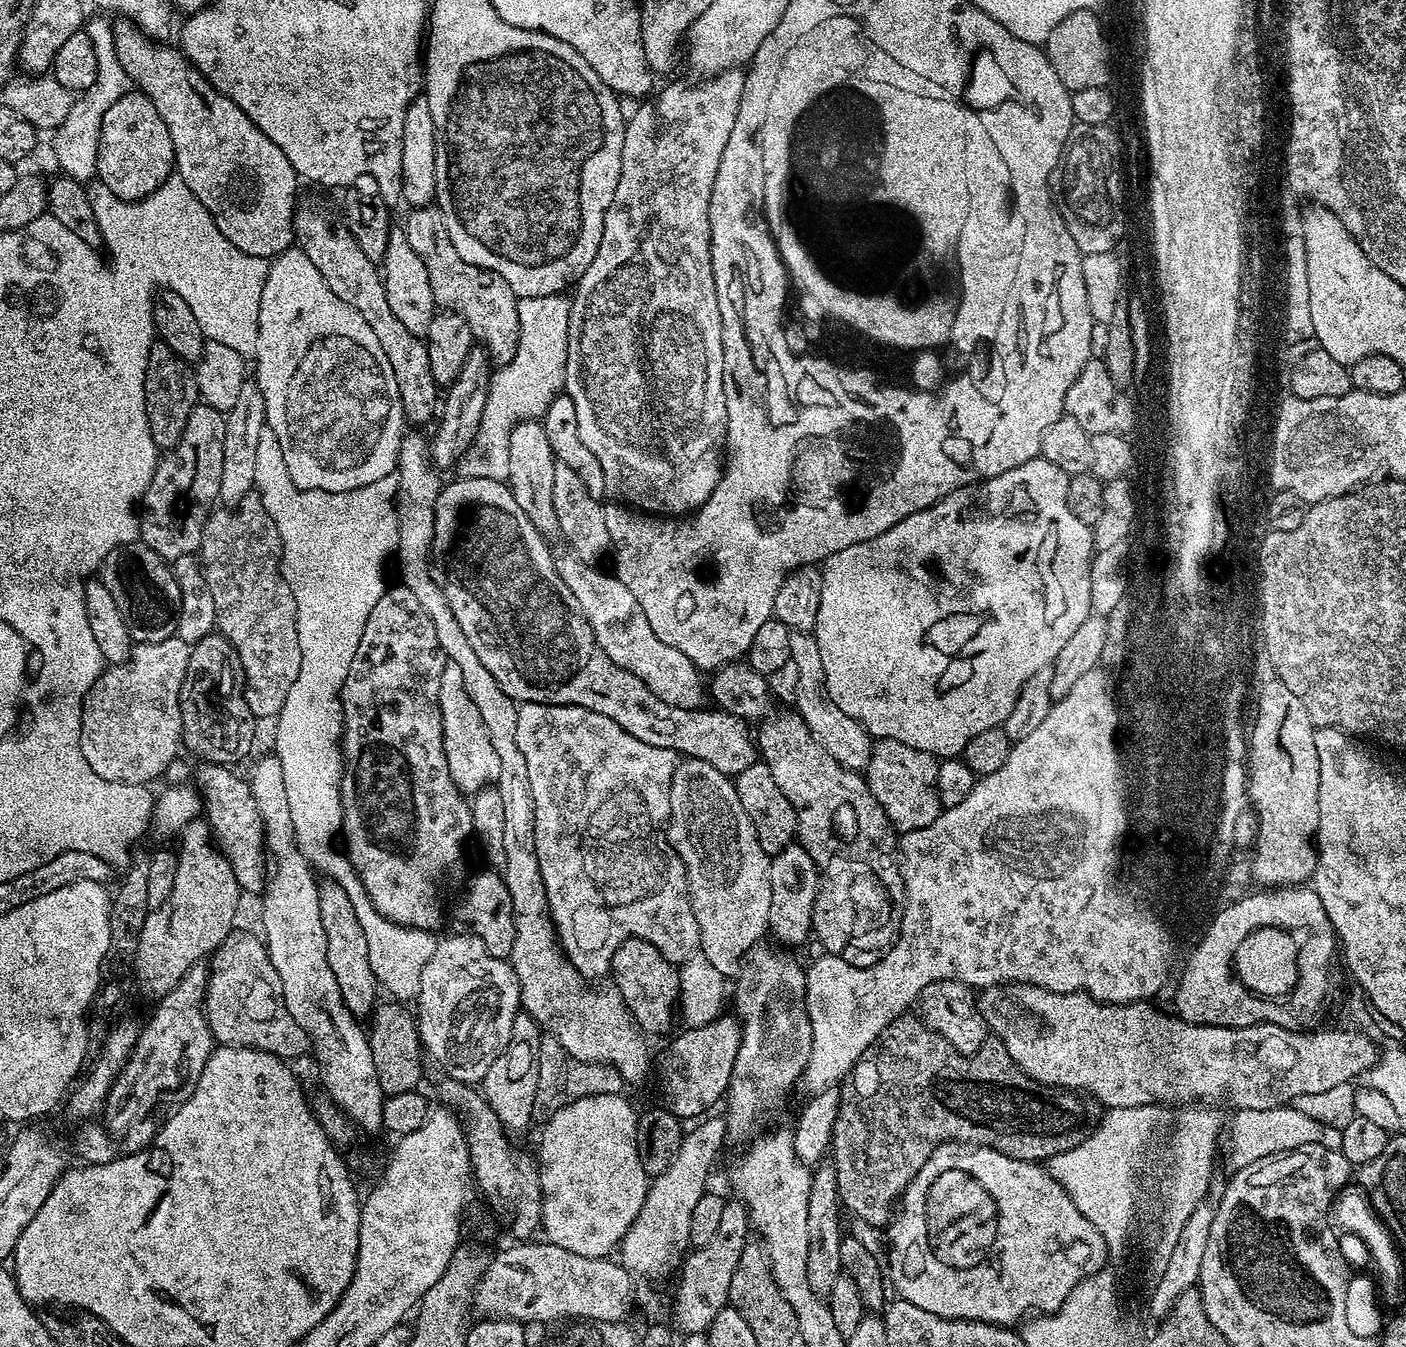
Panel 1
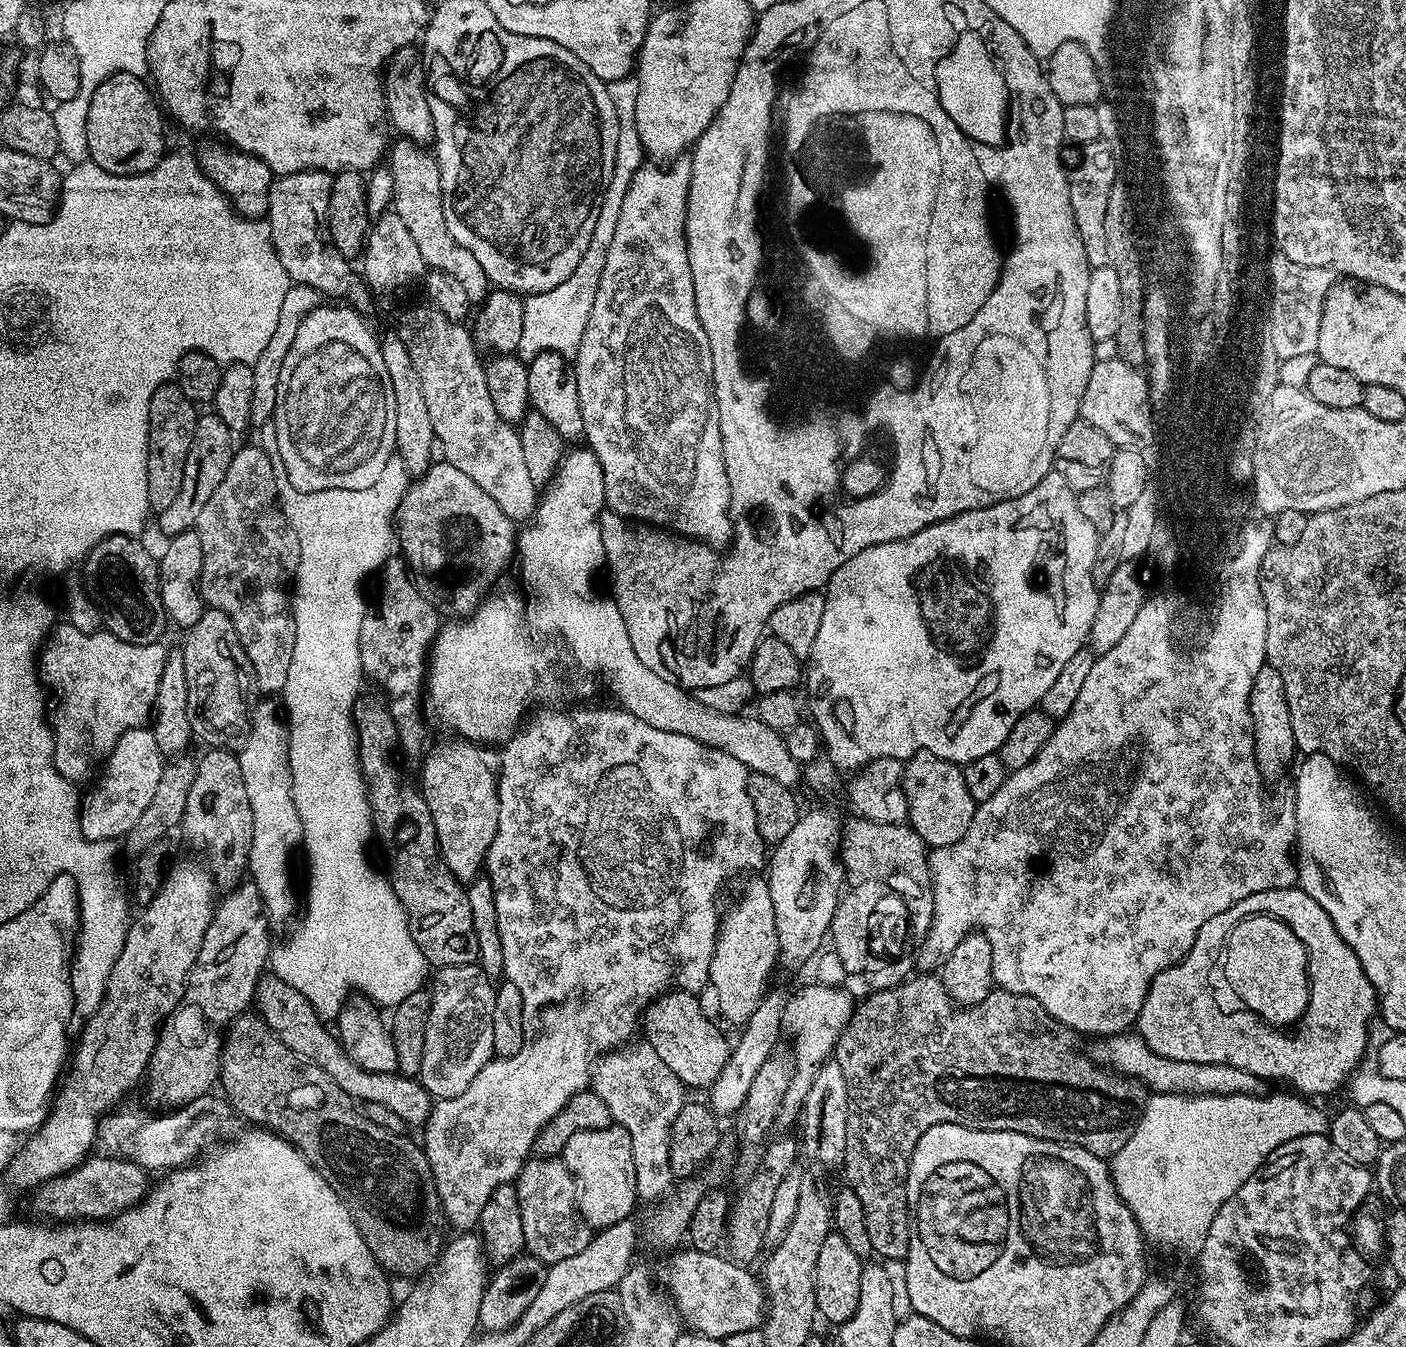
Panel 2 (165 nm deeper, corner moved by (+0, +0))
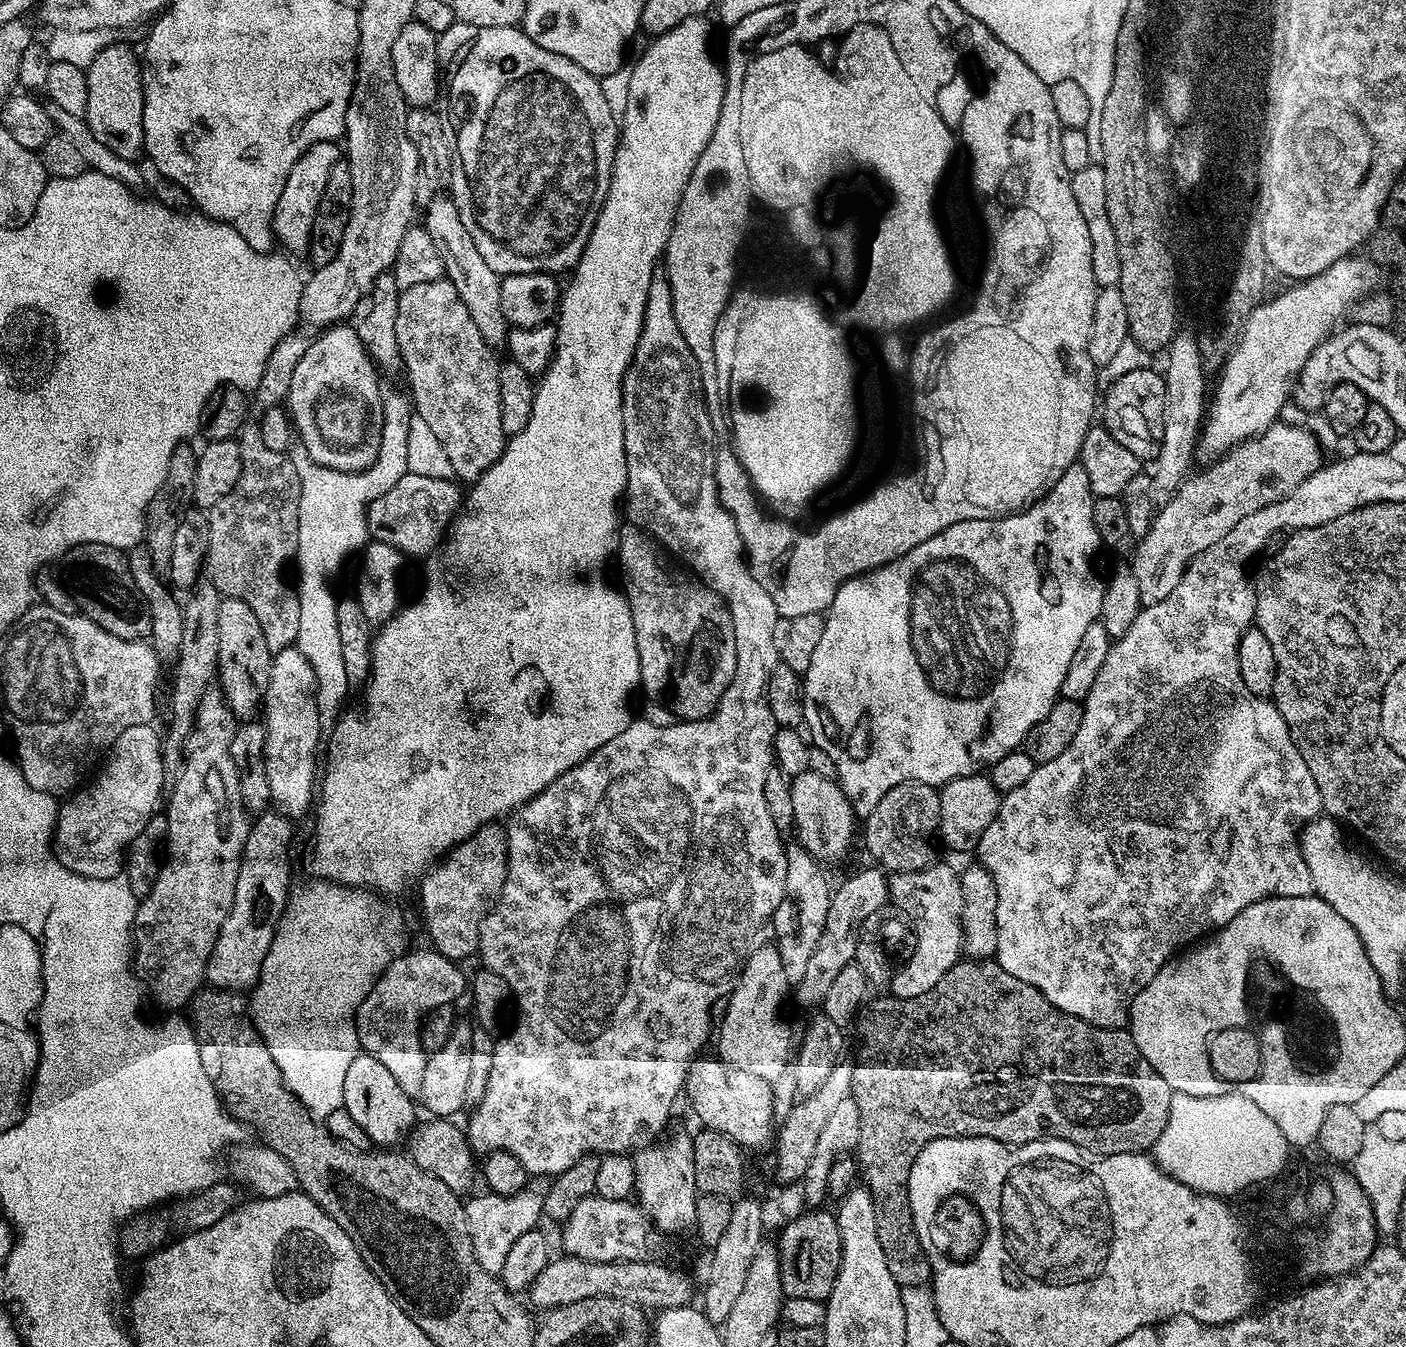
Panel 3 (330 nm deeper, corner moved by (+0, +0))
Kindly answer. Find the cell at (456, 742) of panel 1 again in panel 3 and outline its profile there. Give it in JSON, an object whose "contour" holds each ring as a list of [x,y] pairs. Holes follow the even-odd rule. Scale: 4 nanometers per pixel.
{"contour":[[[499,823],[485,824],[463,844],[456,845],[435,866],[428,869],[419,881],[420,908],[424,911],[424,928],[428,931],[431,947],[446,958],[464,962],[467,956],[475,957],[480,946],[482,922],[499,897],[508,877],[508,838]]]}

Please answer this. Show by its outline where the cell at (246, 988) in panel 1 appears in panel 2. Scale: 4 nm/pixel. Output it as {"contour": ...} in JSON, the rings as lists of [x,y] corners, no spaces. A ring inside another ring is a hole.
{"contour":[[[275,974],[261,975],[260,985],[256,988],[254,1008],[261,1019],[272,1027],[274,1034],[278,1034],[278,1038],[282,1038],[286,1046],[290,1046],[290,1050],[326,1070],[326,1074],[330,1074],[338,1082],[338,1086],[342,1086],[342,1090],[351,1100],[364,1104],[381,1103],[394,1114],[398,1114],[406,1126],[427,1125],[434,1098],[421,1086],[419,1079],[402,1076],[396,1072],[362,1070],[348,1057],[337,1033],[320,1019],[308,999],[298,994],[298,990],[286,986],[286,982],[282,982]]]}

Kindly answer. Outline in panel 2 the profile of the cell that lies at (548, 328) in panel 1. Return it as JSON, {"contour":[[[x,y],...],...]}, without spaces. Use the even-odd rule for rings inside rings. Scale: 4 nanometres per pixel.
{"contour":[[[635,75],[607,81],[607,85],[610,102],[614,104],[614,110],[618,114],[618,147],[614,149],[614,174],[610,174],[610,186],[606,186],[602,206],[598,210],[598,222],[594,222],[594,230],[590,233],[590,246],[586,246],[586,254],[582,254],[578,266],[574,266],[574,274],[570,274],[566,282],[554,286],[554,290],[542,290],[524,296],[522,338],[518,341],[516,352],[519,359],[525,362],[543,352],[557,352],[569,362],[575,361],[578,346],[582,346],[586,322],[590,322],[598,278],[602,278],[602,270],[606,266],[606,253],[610,250],[610,241],[614,238],[615,227],[618,226],[618,214],[622,214],[622,198],[626,198],[632,176],[646,160],[642,138],[638,138],[638,122],[634,118],[634,106],[638,106],[638,82]]]}

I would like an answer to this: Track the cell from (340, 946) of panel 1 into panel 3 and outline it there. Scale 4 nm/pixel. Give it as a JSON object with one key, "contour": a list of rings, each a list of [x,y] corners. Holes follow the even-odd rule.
{"contour":[[[361,1051],[354,1062],[350,1062],[346,1082],[342,1085],[342,1098],[345,1110],[354,1122],[358,1122],[373,1145],[396,1146],[394,1144],[400,1139],[401,1143],[417,1123],[413,1097],[406,1095],[402,1086],[398,1086],[394,1074],[390,1074],[390,1070],[386,1070],[386,1066],[382,1066],[382,1062],[368,1052]]]}

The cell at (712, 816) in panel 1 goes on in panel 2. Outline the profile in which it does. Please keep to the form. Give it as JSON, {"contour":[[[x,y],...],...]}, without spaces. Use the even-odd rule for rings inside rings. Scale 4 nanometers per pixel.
{"contour":[[[767,879],[752,880],[740,892],[736,905],[727,913],[723,913],[720,921],[720,931],[716,934],[716,952],[710,962],[708,979],[718,990],[720,1002],[720,1016],[728,1019],[730,1023],[743,1026],[748,1023],[750,1014],[764,999],[769,991],[768,979],[772,976],[772,967],[777,967],[780,947],[778,946],[778,930],[774,926],[774,902],[770,902],[770,890]]]}

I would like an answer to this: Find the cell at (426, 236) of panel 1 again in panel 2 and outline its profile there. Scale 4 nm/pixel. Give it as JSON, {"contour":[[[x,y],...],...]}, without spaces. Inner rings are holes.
{"contour":[[[400,138],[391,145],[390,160],[391,156],[390,171],[394,178],[391,207],[398,218],[402,218],[406,231],[413,236],[425,265],[442,274],[450,274],[466,289],[469,298],[482,302],[489,294],[490,281],[478,258],[474,258],[466,246],[454,242],[454,234],[450,234],[450,226],[446,226],[446,214],[442,214],[442,174],[435,155],[427,147]]]}

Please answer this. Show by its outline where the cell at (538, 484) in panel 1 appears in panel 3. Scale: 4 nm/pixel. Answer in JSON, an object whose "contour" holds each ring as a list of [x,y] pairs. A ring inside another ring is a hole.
{"contour":[[[447,195],[434,197],[423,209],[422,226],[434,238],[434,246],[438,246],[438,254],[442,254],[444,274],[448,281],[458,290],[462,302],[470,310],[470,318],[478,326],[482,338],[493,346],[503,345],[510,331],[510,325],[502,314],[502,290],[500,273],[490,270],[490,266],[482,259],[478,246],[474,246],[474,238],[466,234],[466,226],[458,215],[458,206]]]}

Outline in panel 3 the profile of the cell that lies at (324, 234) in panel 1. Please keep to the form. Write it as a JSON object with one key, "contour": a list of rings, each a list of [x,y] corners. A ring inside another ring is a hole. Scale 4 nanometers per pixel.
{"contour":[[[323,140],[310,146],[310,150],[306,150],[306,154],[302,154],[302,158],[298,158],[298,162],[294,162],[294,170],[290,170],[290,174],[286,174],[286,186],[282,186],[278,206],[274,206],[274,214],[270,221],[271,235],[278,241],[279,247],[281,244],[285,248],[281,248],[285,253],[307,253],[318,202],[322,202],[322,190],[326,190],[330,170],[338,163],[341,156],[342,148],[337,141]]]}

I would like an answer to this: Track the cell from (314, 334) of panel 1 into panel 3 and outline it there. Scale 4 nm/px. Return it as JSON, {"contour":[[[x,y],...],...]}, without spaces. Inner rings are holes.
{"contour":[[[341,322],[319,333],[317,340],[309,343],[302,362],[294,366],[294,378],[290,378],[290,390],[286,411],[292,418],[292,426],[298,440],[305,444],[314,462],[330,470],[360,472],[378,458],[382,441],[383,391],[381,373],[368,351],[362,346],[358,334],[347,323]]]}

